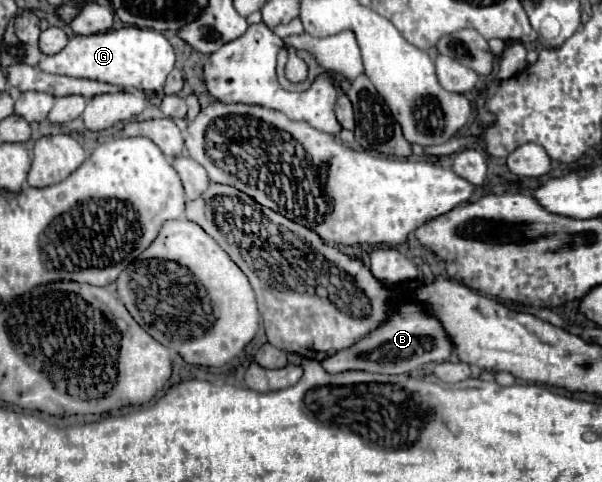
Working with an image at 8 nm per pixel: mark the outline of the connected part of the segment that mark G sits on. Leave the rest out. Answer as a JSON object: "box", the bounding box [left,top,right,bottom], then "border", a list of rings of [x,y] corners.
{"box":[39,27,175,91],"border":[[[123,27],[97,35],[73,35],[63,51],[51,57],[43,57],[39,67],[45,73],[69,75],[81,79],[97,79],[103,83],[119,85],[123,89],[139,91],[161,91],[165,77],[175,65],[175,51],[163,33],[155,29]]]}

